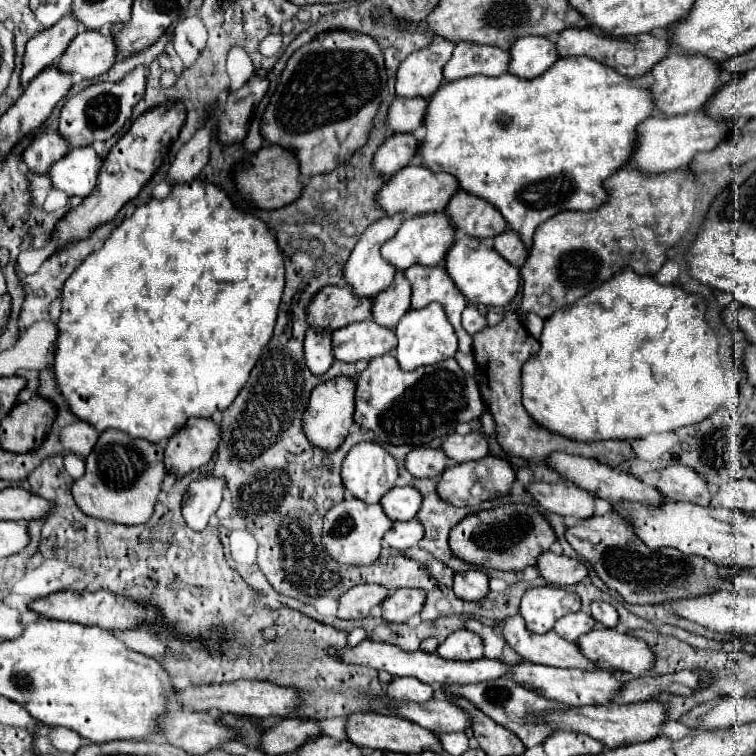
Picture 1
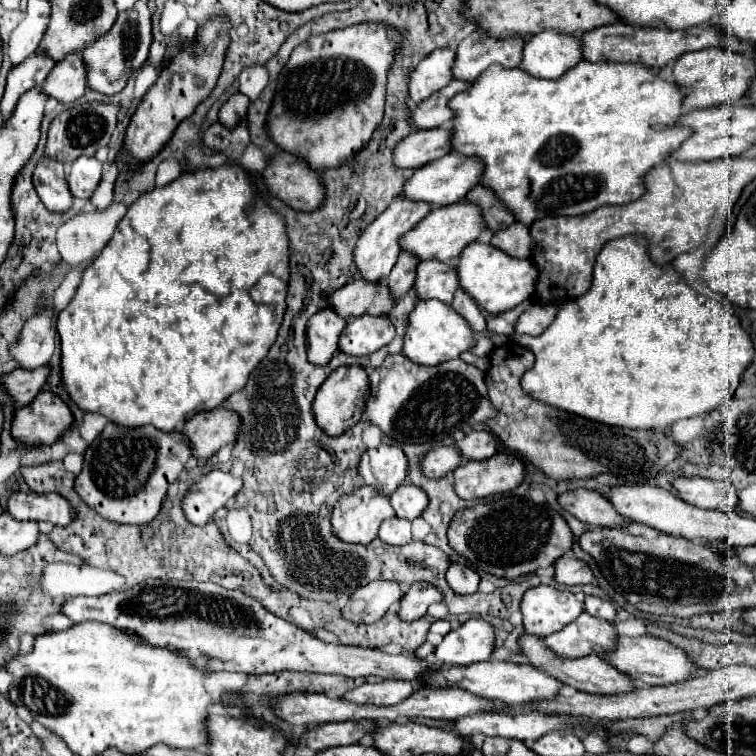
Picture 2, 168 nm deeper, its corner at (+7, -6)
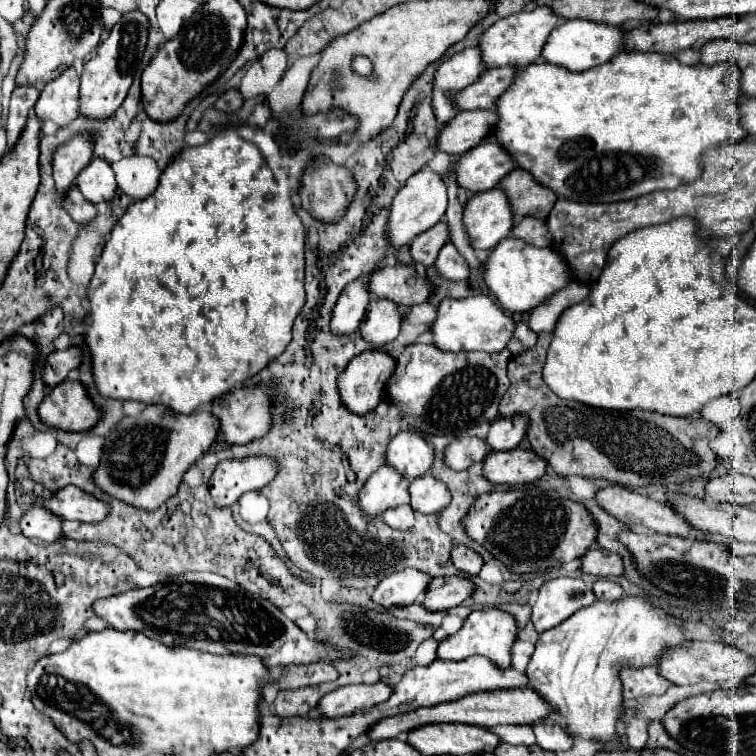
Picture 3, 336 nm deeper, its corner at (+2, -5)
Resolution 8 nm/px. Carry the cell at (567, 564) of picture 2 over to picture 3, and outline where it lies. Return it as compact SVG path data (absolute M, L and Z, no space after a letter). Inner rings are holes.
M593 547L585 553L581 569L597 577L619 577L623 575L623 559L617 553Z

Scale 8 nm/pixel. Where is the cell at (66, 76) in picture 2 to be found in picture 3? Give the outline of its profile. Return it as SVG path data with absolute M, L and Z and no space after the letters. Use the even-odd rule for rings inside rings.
M73 67L43 87L35 105L35 117L41 123L53 121L59 127L79 117L79 75Z

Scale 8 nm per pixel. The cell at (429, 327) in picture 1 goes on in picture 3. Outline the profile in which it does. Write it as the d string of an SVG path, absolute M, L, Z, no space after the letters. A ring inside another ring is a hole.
M473 295L467 299L445 299L439 305L437 319L433 323L433 343L443 351L503 351L515 331L515 321L507 317L503 307L489 295Z

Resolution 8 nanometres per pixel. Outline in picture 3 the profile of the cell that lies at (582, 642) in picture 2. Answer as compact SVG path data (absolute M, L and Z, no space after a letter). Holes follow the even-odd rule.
M623 595L617 601L595 601L591 607L583 607L551 631L539 635L531 661L527 665L527 677L531 679L531 687L553 705L555 713L563 717L565 731L571 737L581 737L589 741L597 741L603 745L603 751L619 749L617 725L623 717L623 685L619 679L619 671L625 667L645 667L657 663L667 649L683 647L687 641L685 629L681 623L675 623L671 617L663 617L659 609L649 603L645 597Z

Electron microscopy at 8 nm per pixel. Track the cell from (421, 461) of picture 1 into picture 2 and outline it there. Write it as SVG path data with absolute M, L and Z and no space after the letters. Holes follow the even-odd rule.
M438 446L430 452L426 452L426 456L420 462L420 468L426 478L444 478L460 462L462 462L462 456L458 454L458 450L454 446Z

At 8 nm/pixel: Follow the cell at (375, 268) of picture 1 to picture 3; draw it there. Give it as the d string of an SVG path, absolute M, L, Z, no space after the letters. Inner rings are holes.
M425 165L421 171L409 177L405 187L393 199L389 215L389 239L393 241L395 247L409 245L417 233L423 233L435 223L439 223L445 217L445 209L447 209L447 185L443 181L443 175L431 171Z

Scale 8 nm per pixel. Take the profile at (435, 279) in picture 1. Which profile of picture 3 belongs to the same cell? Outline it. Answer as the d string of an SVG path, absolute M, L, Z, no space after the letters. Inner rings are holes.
M447 243L441 247L439 257L435 261L435 267L439 271L439 275L443 275L449 281L461 281L461 279L469 279L471 269L469 263L465 261L465 257L455 249L453 243Z

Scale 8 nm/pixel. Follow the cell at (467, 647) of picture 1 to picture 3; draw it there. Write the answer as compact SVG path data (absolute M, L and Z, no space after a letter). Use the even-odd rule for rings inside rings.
M481 609L481 611L473 611L455 635L449 635L439 643L437 657L443 661L463 661L471 655L483 655L493 663L499 663L499 667L509 667L511 647L515 639L517 639L517 621L511 613L501 609Z

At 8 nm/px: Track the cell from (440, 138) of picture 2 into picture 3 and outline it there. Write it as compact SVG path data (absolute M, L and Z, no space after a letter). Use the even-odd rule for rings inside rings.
M461 111L447 123L437 139L437 149L443 153L467 153L491 135L497 123L495 111Z

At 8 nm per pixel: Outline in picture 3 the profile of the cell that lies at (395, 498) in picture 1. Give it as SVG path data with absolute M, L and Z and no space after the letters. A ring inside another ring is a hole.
M421 475L413 479L409 491L411 507L419 513L439 513L451 503L451 493L447 485L433 475Z

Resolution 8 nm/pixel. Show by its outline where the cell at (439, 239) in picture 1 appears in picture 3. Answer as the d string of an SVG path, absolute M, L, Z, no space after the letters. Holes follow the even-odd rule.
M495 187L469 199L465 205L463 223L473 249L493 249L499 241L509 237L511 227L515 225L515 215L507 195Z

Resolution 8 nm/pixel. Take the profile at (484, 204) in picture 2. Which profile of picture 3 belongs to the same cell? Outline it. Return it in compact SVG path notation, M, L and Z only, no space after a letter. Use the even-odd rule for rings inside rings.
M515 167L501 181L499 187L507 193L509 203L513 207L513 213L519 217L533 215L533 217L545 219L557 201L557 195L551 189L537 183L531 177L531 173L521 171L519 167Z

